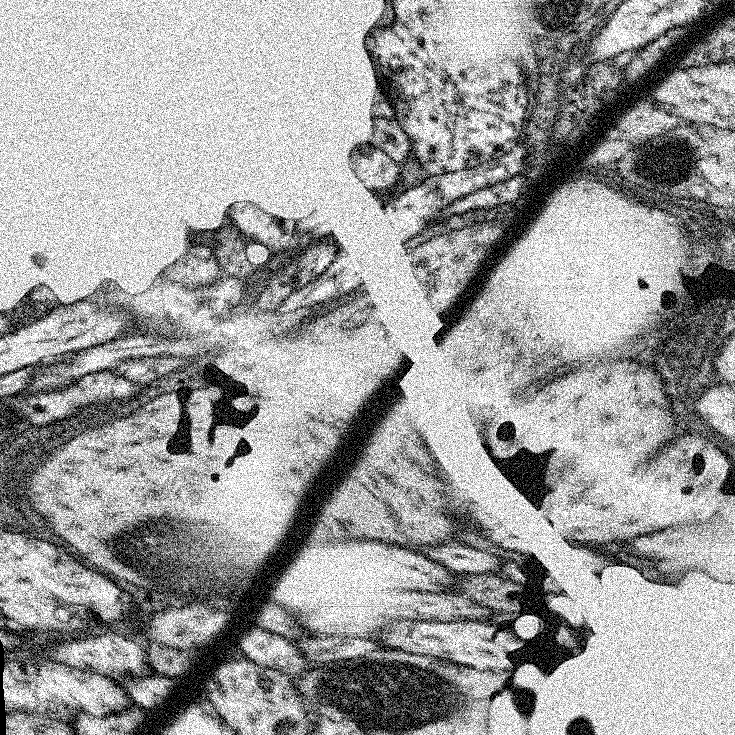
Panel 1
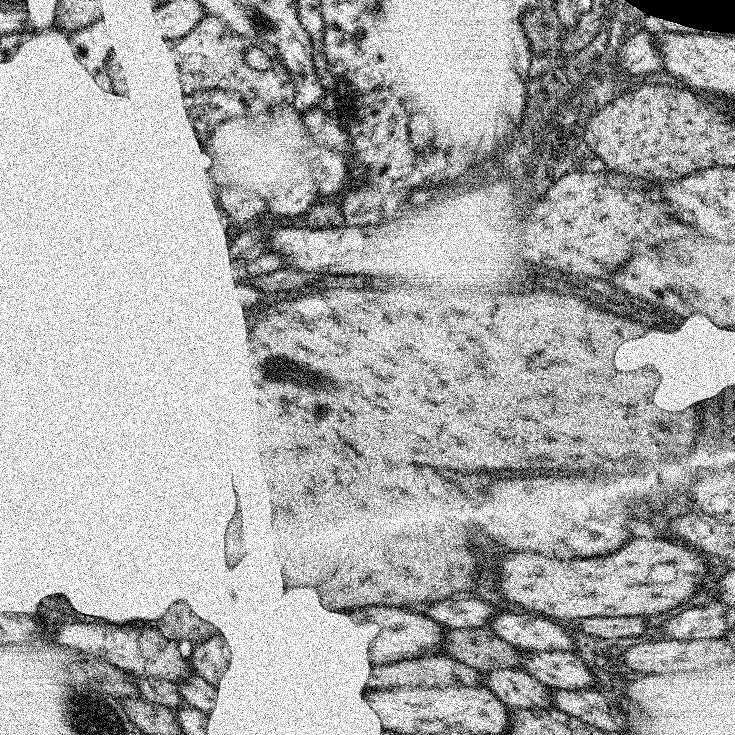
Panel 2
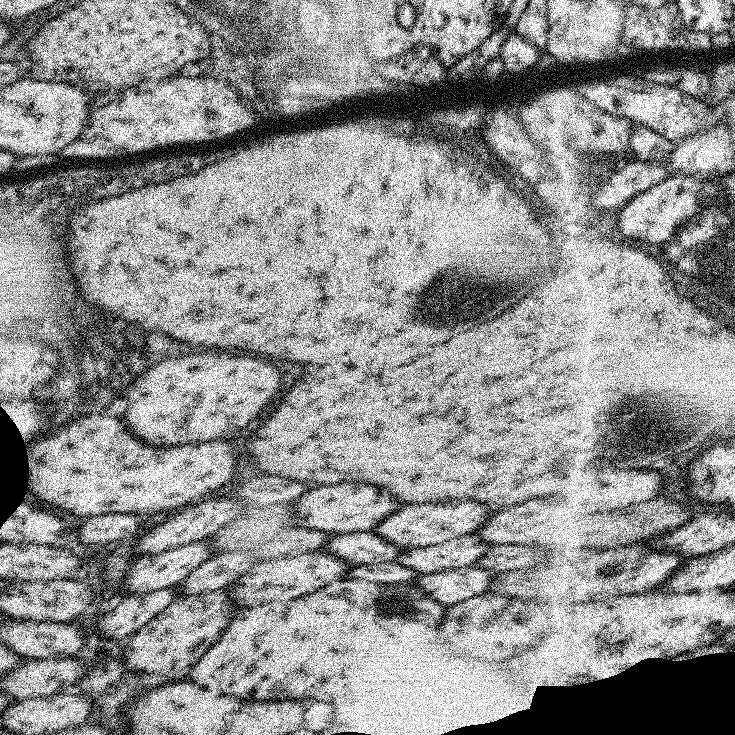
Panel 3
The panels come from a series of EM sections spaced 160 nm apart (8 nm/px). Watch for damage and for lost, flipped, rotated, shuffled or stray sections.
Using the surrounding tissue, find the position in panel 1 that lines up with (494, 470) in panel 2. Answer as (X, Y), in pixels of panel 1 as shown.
(549, 388)

